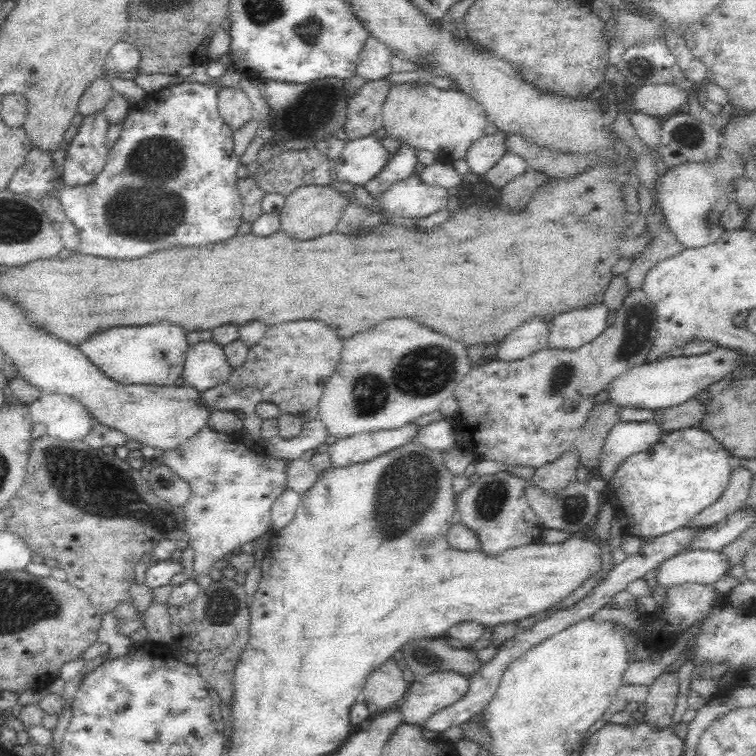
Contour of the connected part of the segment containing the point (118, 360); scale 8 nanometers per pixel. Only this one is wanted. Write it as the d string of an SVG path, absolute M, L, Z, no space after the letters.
M160 322L154 326L108 330L90 338L90 342L82 344L80 350L111 381L126 385L170 386L181 377L189 347L187 334L182 332L180 326Z

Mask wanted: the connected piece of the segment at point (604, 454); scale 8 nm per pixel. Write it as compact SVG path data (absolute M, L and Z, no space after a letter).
M653 419L614 423L600 449L598 476L610 484L626 460L633 454L648 450L658 442L662 433Z

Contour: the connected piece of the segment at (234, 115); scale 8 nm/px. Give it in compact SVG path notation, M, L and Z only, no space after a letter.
M234 87L218 91L217 109L231 129L244 126L255 112L249 97L240 88Z

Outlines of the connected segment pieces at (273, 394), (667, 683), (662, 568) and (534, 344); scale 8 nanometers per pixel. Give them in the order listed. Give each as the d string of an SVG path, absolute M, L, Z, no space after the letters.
M295 320L270 326L262 340L249 347L246 360L232 369L224 382L202 391L206 405L210 405L212 410L238 410L244 415L241 435L246 446L262 440L263 420L255 412L259 402L273 402L280 412L298 415L306 422L314 420L320 395L335 371L341 341L329 326L318 320Z
M663 672L652 684L642 705L644 724L655 732L670 727L678 696L678 673Z
M687 549L659 565L656 581L665 588L686 582L712 584L728 576L733 567L720 551Z
M530 320L518 326L498 344L498 352L494 358L502 362L512 362L547 348L549 324L550 322L542 320Z

